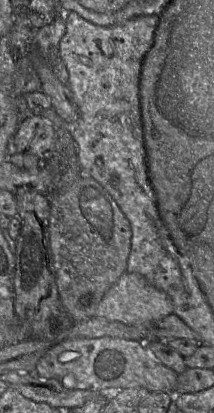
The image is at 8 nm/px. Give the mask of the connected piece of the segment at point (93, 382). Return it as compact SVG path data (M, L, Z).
M112 337L65 339L39 359L34 374L56 379L67 389L93 392L144 388L149 392L175 394L177 386L177 374L157 361L146 343Z

